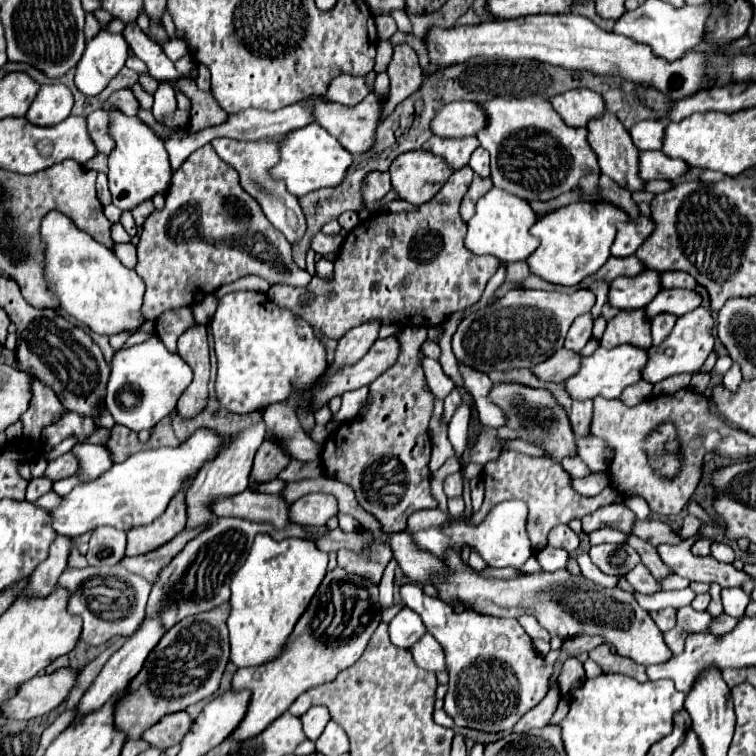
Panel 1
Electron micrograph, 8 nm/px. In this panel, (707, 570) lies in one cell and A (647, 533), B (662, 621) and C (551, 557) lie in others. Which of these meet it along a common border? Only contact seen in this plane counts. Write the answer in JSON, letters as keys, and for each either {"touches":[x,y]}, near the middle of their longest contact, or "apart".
{"A":{"touches":[671,543]},"B":"apart","C":"apart"}

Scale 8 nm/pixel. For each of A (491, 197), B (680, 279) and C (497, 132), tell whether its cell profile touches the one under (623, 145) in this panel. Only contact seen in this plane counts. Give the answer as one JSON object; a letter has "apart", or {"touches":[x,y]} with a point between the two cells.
{"A":"apart","B":"apart","C":{"touches":[593,149]}}

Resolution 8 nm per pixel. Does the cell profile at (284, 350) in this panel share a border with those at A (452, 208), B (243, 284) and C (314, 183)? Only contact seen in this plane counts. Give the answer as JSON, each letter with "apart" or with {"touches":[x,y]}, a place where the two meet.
{"A":{"touches":[292,314]},"B":{"touches":[242,291]},"C":"apart"}

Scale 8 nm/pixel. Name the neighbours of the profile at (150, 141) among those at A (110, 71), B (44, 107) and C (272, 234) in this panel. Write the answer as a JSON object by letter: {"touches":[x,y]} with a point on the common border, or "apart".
{"A":"apart","B":"apart","C":{"touches":[169,183]}}

